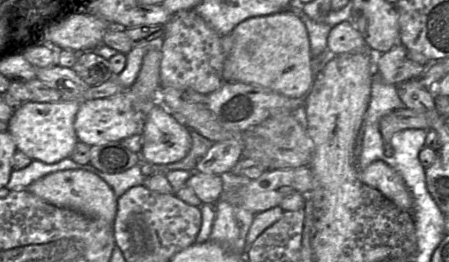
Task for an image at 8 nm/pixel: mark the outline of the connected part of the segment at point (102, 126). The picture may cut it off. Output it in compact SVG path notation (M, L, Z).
M126 90L108 98L93 99L80 104L74 121L74 129L79 142L89 146L109 141L119 141L135 134L142 134L144 115L137 113L126 96Z

